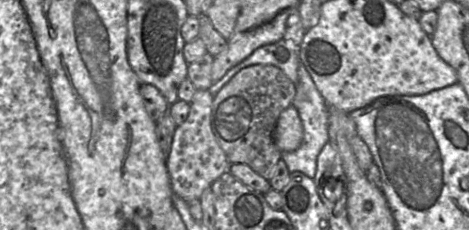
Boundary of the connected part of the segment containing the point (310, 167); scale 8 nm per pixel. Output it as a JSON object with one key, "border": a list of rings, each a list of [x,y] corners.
{"border":[[[300,63],[298,68],[296,94],[292,101],[292,105],[298,110],[303,124],[303,141],[298,149],[290,152],[281,152],[281,158],[286,163],[290,173],[300,171],[308,177],[314,178],[317,170],[318,155],[324,145],[329,141],[329,107],[302,63]]]}

